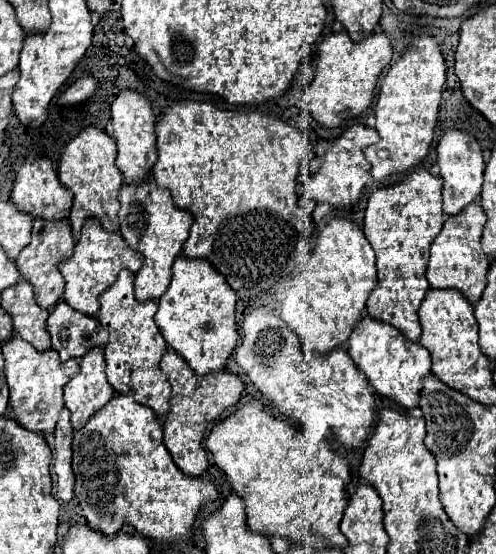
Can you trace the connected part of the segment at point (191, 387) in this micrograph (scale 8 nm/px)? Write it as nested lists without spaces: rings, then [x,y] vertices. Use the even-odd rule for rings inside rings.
[[[173,350],[165,352],[165,356],[161,360],[161,372],[167,376],[167,382],[171,384],[171,398],[169,398],[171,410],[169,410],[169,414],[165,418],[165,426],[163,426],[165,446],[171,452],[177,468],[181,472],[185,472],[187,476],[197,478],[207,470],[207,454],[205,454],[205,448],[203,448],[205,430],[229,406],[239,402],[241,392],[243,392],[243,382],[235,374],[231,374],[229,370],[199,376]]]

